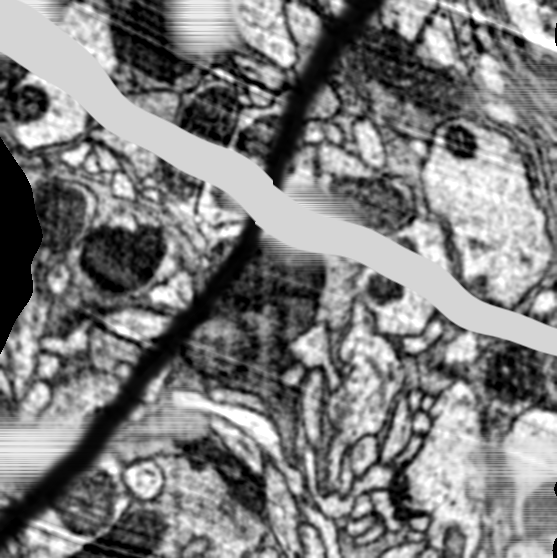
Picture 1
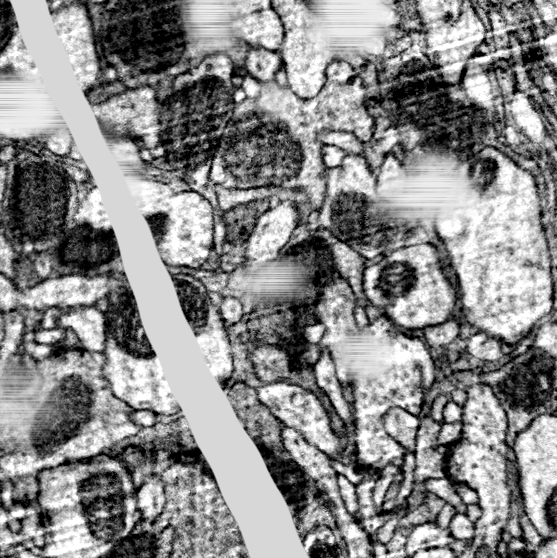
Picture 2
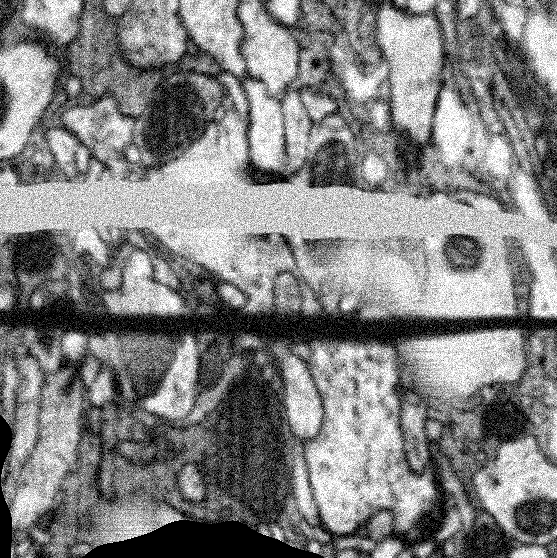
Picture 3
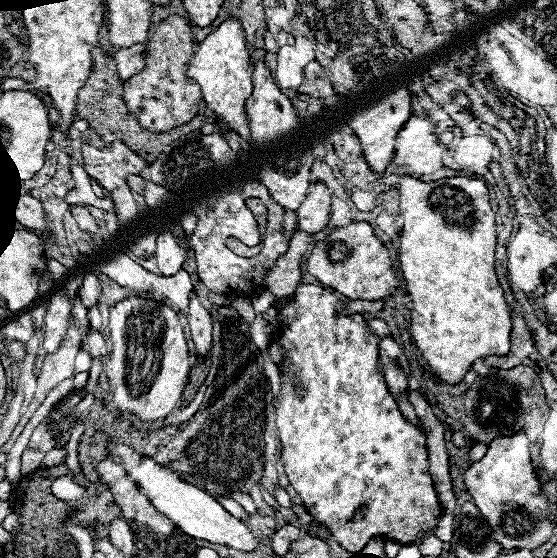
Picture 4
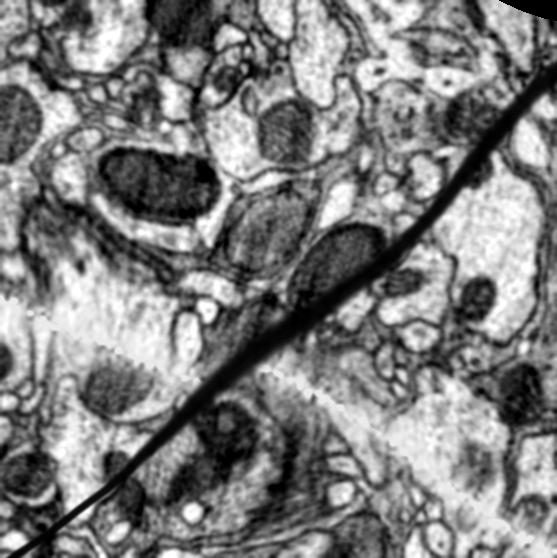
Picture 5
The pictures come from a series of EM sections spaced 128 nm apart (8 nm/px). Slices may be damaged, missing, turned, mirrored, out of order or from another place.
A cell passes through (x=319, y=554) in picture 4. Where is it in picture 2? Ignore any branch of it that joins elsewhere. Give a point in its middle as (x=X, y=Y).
(x=430, y=462)

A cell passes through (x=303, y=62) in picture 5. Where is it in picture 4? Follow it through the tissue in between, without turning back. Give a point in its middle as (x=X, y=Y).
(x=275, y=125)

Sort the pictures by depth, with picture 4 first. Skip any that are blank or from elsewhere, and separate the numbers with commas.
4, 3, 2, 1, 5

